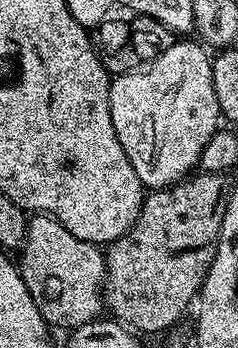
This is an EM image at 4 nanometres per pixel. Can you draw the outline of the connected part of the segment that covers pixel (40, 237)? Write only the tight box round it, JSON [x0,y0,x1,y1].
[18,213,106,331]

